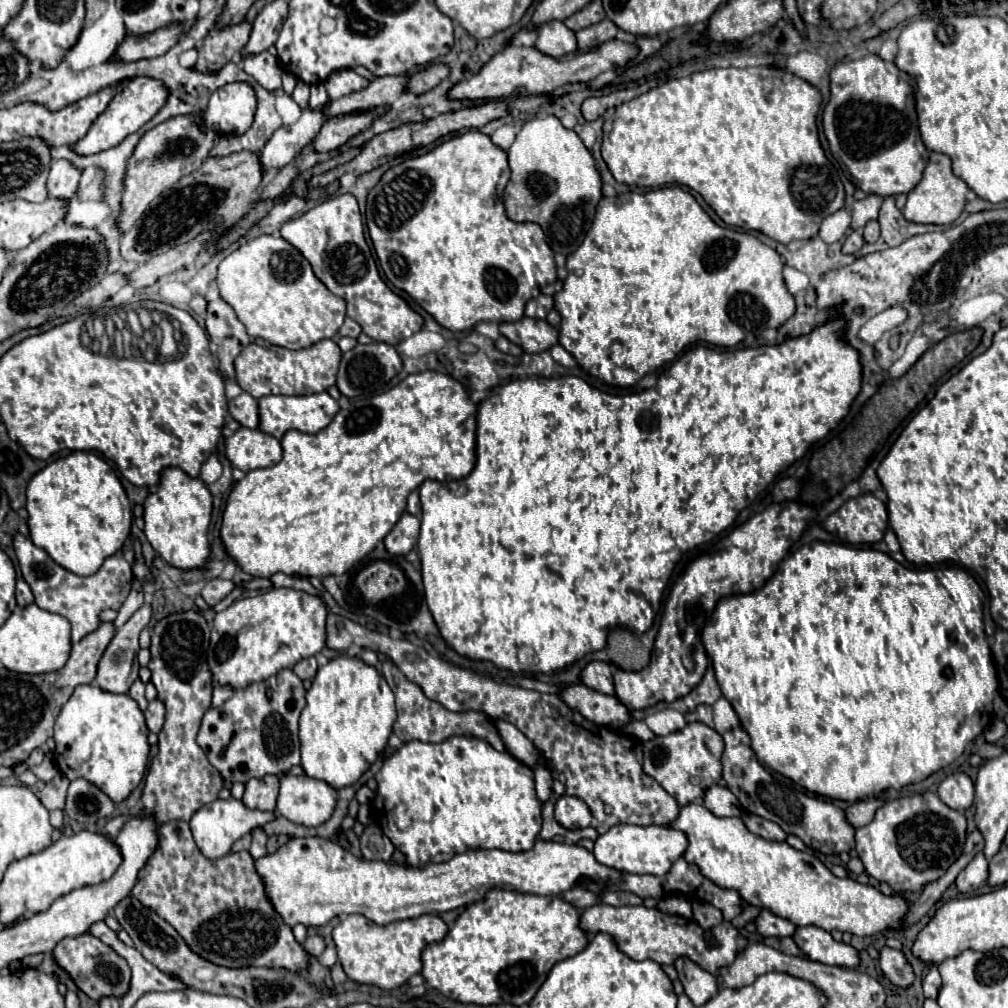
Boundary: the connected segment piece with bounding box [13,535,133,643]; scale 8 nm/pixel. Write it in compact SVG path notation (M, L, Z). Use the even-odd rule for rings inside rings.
M15 535L13 547L15 547L17 559L19 559L23 579L29 583L29 587L35 595L35 603L45 611L59 613L59 615L69 619L69 623L71 623L71 641L73 643L77 643L85 635L93 633L101 625L99 613L103 609L115 609L117 611L123 605L123 601L127 599L129 591L131 591L131 581L133 581L131 563L125 561L123 555L113 555L113 557L105 559L103 567L95 575L79 577L79 575L63 569L61 565L57 565L43 549L35 547L23 535Z

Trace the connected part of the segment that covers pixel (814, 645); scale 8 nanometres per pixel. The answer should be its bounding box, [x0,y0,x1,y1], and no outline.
[701,541,997,803]

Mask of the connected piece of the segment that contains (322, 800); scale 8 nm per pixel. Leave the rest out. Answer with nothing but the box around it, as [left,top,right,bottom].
[277,775,337,827]

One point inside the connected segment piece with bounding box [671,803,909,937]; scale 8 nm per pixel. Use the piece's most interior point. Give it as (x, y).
(793, 884)

